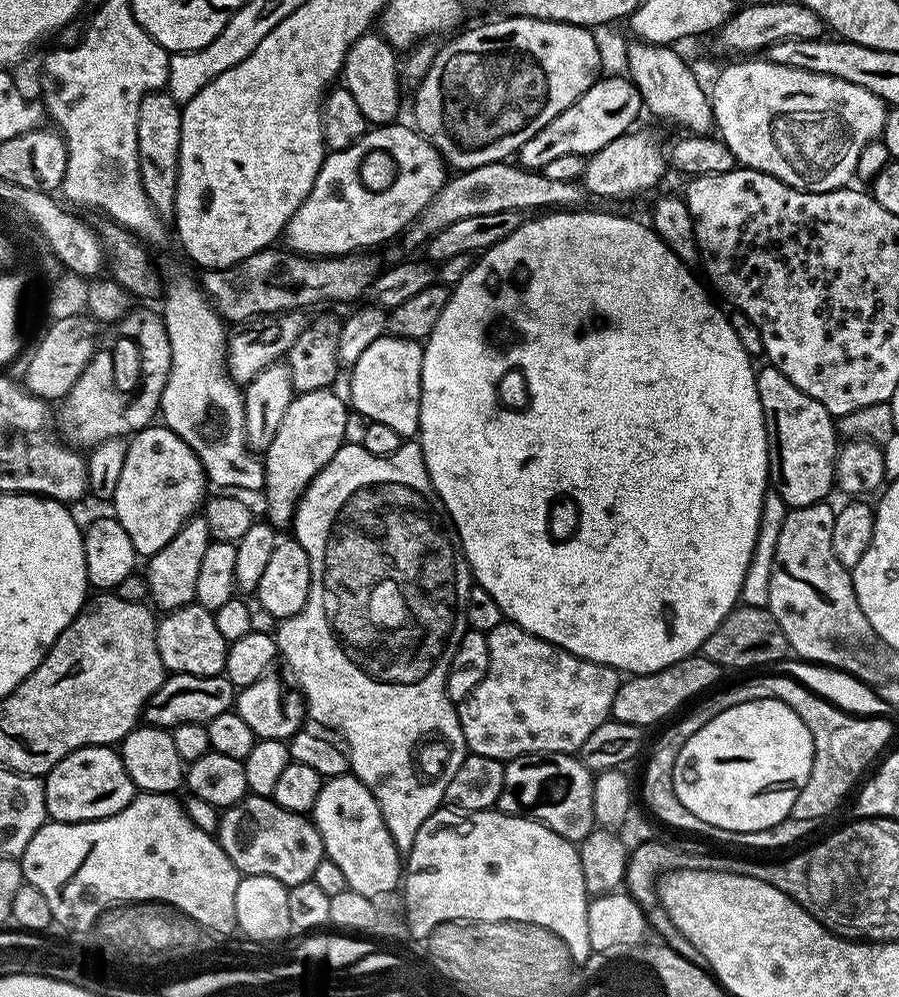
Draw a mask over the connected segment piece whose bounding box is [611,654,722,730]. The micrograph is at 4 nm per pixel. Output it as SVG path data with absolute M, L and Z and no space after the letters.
M702 654L687 656L662 670L651 672L645 676L629 675L621 683L618 694L614 694L611 719L618 722L630 722L642 730L648 730L651 724L675 717L689 702L695 701L697 698L703 697L709 690L715 689L719 685L716 683L719 682L720 675L722 675L720 665L710 662L710 658L706 658Z

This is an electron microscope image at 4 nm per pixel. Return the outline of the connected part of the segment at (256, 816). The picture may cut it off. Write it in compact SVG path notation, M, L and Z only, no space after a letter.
M249 794L234 806L223 809L218 839L230 862L234 862L234 866L243 875L266 874L270 878L278 878L278 882L289 886L310 880L318 862L326 859L324 843L311 819L307 815L278 806L267 796Z

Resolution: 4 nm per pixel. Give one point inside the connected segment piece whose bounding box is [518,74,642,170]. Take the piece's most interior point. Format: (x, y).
(609, 109)

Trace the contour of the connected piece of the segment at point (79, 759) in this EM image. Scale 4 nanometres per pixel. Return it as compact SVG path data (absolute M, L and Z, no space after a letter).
M94 744L91 748L74 750L66 758L62 758L58 766L48 771L48 775L43 777L43 782L46 810L49 817L58 824L77 824L110 818L121 812L138 794L138 790L132 784L130 774L126 774L126 766L122 762L119 751L115 747L103 744Z

